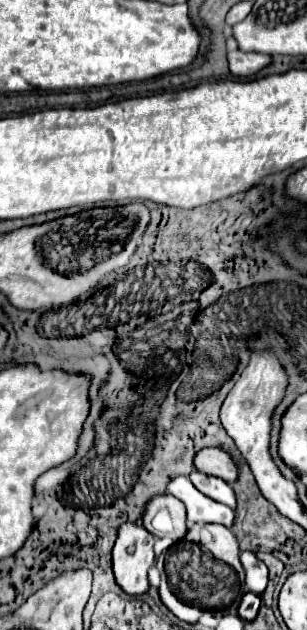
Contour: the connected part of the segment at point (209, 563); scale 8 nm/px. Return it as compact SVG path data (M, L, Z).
M193 525L183 539L167 549L165 573L169 589L177 599L207 611L219 611L231 605L241 595L245 577L239 563L237 539L223 525Z

